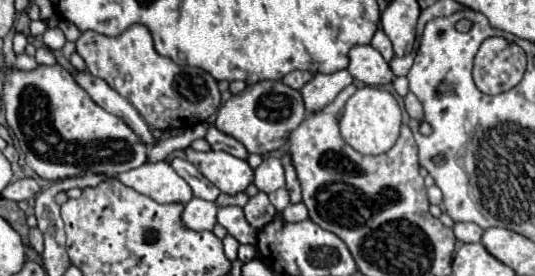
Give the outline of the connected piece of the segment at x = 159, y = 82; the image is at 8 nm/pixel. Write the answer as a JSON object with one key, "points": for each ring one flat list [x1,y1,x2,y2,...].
{"points":[[133,24,117,38,83,32,77,40,77,54,85,60,87,70,93,76,103,78,113,90,127,98,151,128,181,128,189,118,207,120,221,104,217,80,201,68,179,66,157,54,151,32,143,24]]}

